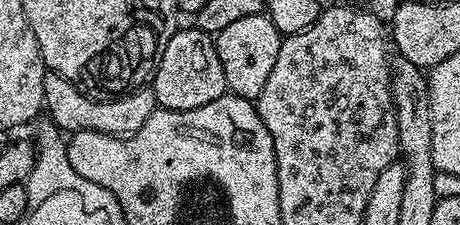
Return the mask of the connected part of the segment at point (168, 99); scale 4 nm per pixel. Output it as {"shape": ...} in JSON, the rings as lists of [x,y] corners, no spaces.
{"shape":[[[195,26],[178,27],[161,52],[151,77],[151,87],[158,105],[167,110],[195,110],[226,95],[223,62],[219,62],[214,37],[208,32],[200,32]]]}

